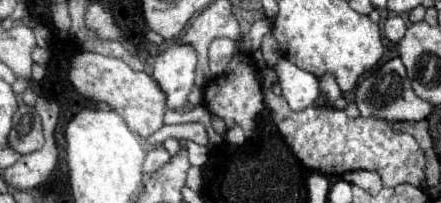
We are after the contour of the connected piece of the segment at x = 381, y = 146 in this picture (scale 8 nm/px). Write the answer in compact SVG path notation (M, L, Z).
M271 88L263 90L265 96L265 106L271 110L271 118L275 122L275 126L279 128L279 132L283 132L285 142L289 144L289 148L293 150L293 154L311 170L317 170L321 174L327 176L341 176L345 172L351 170L375 170L381 180L383 186L399 186L403 182L419 186L425 180L425 156L423 150L419 148L417 140L411 134L405 132L395 132L391 130L391 126L385 120L377 120L377 118L349 118L343 110L335 110L335 108L307 108L303 112L293 112L283 96L275 96Z

